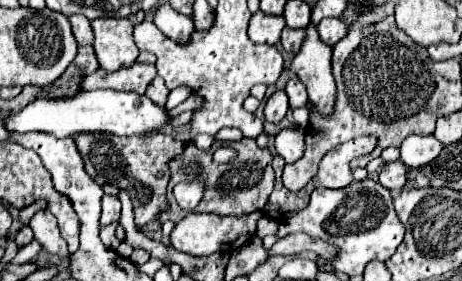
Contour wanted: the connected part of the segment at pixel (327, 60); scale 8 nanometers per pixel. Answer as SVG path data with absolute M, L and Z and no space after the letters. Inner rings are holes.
M309 24L307 38L299 54L293 58L289 70L295 72L309 92L309 102L317 106L321 114L333 112L335 80L331 74L331 46L321 42L315 24Z

